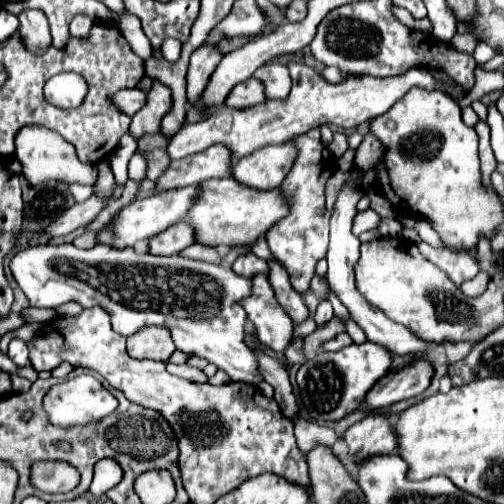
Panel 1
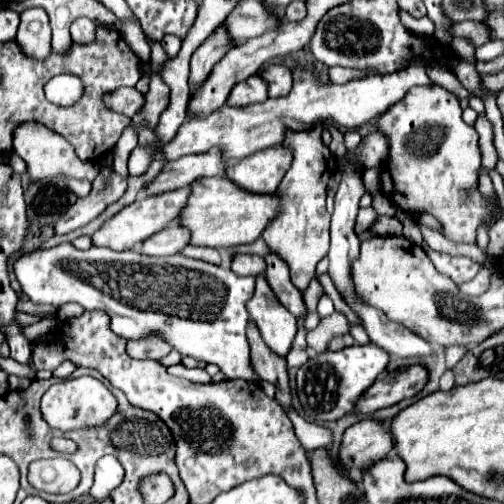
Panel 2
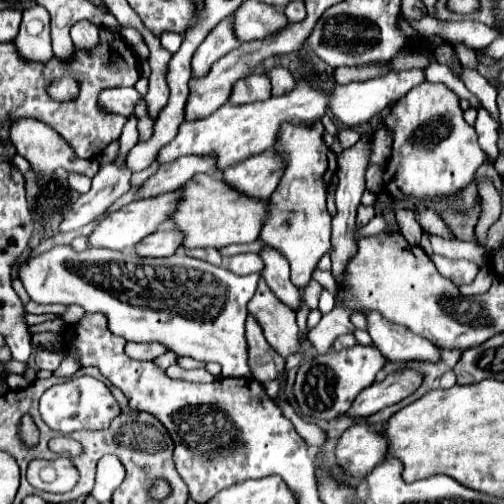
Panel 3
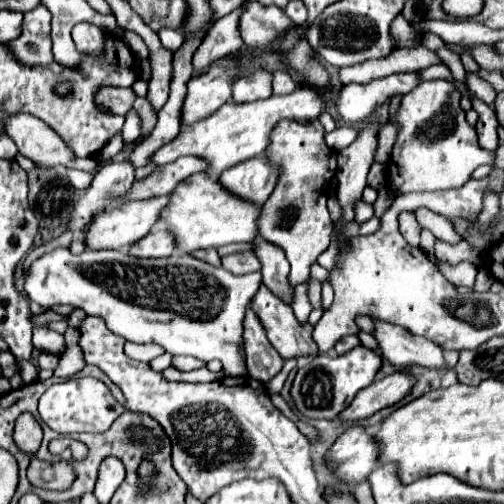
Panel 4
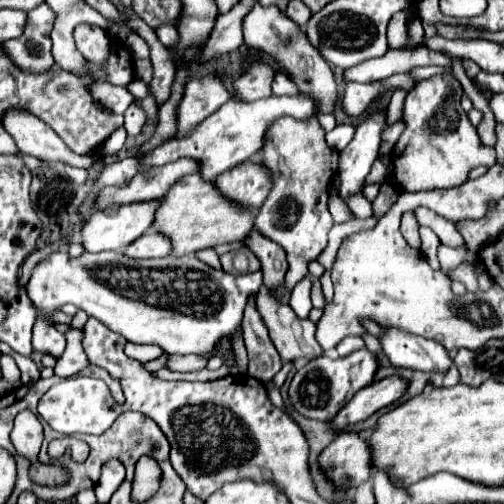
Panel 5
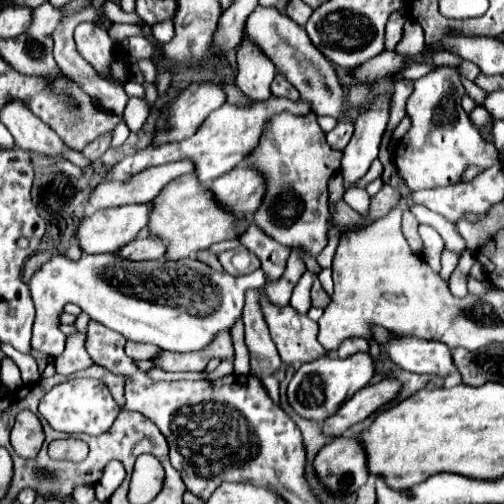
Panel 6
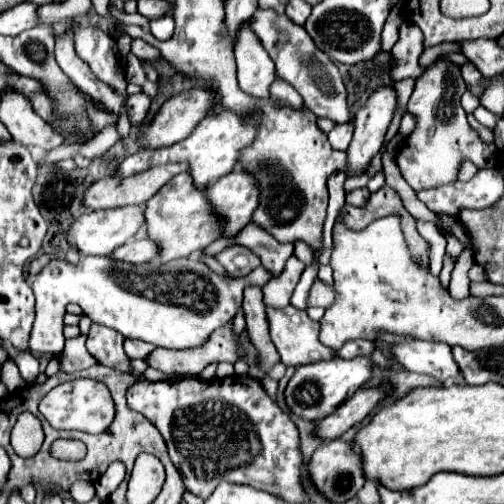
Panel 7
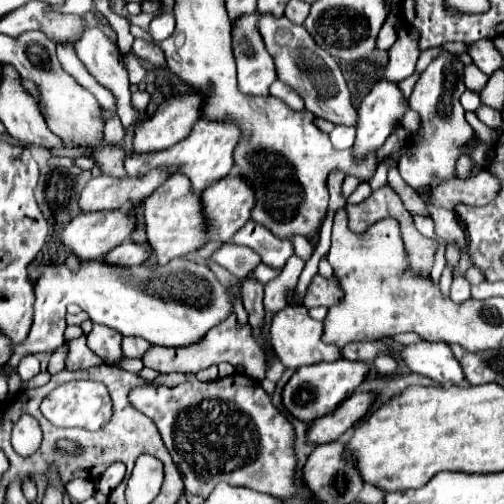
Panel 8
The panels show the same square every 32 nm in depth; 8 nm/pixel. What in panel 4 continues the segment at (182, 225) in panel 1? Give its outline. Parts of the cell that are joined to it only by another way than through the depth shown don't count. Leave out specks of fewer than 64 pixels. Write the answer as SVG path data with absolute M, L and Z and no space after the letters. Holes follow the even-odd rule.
M159 221L148 236L144 236L140 242L132 246L130 254L138 258L164 258L170 256L174 248L176 248L176 236L168 232L168 226L164 221Z

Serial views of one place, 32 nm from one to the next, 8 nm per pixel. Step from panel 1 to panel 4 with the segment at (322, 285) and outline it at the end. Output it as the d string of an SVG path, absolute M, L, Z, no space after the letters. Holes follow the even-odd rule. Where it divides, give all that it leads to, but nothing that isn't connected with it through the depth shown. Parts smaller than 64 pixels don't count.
M310 278L310 282L308 282L308 300L310 300L312 308L320 308L320 288L322 288L322 284L318 280Z

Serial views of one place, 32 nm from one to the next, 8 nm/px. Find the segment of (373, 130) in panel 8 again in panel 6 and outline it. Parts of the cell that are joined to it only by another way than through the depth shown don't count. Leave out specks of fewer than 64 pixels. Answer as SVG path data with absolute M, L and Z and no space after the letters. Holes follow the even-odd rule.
M380 94L374 98L370 108L360 112L354 124L354 136L342 152L340 174L344 178L344 192L356 188L356 182L368 172L370 164L378 158L382 136L388 124L390 100L392 98L388 94Z

